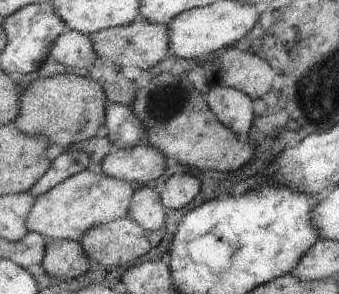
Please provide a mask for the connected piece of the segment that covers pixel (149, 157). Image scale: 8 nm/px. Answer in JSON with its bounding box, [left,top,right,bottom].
[102,143,167,186]

